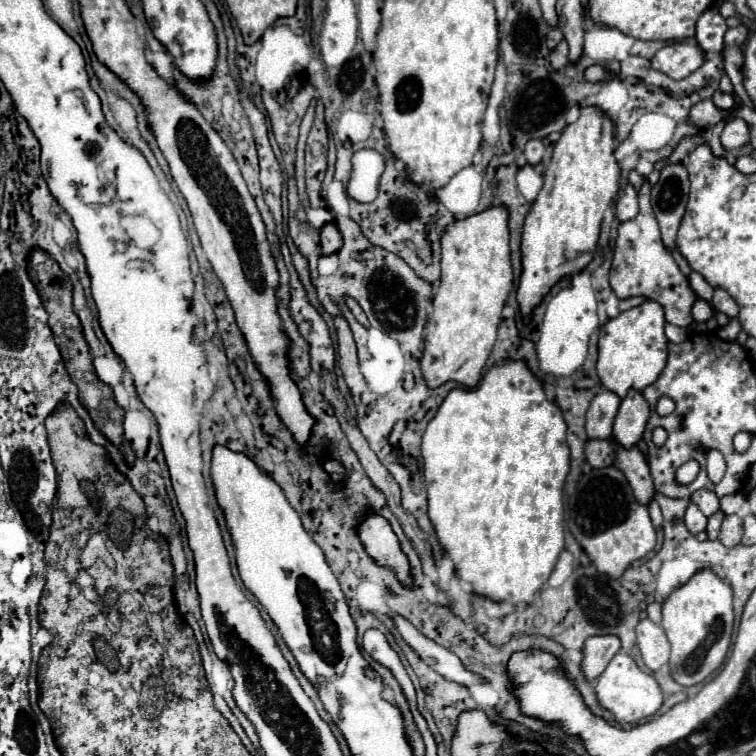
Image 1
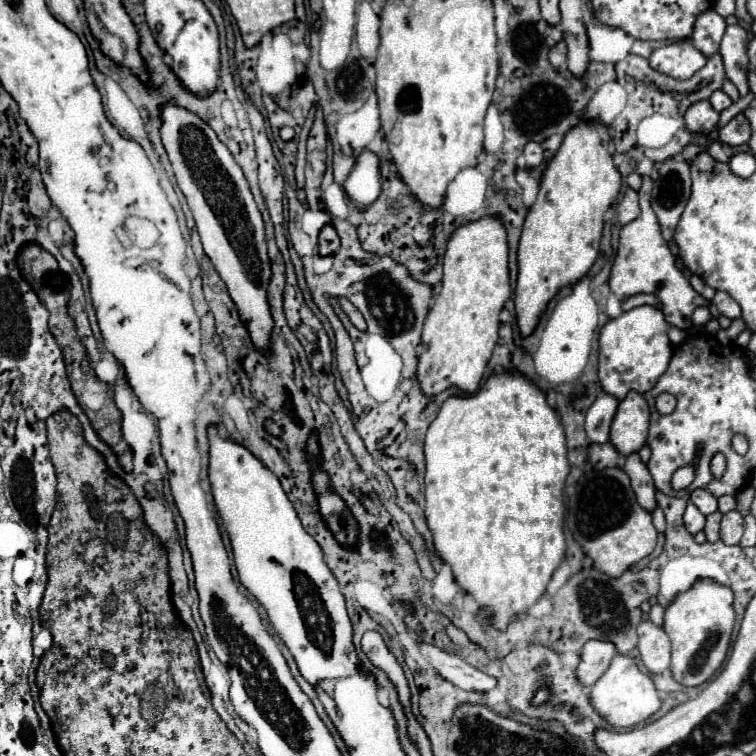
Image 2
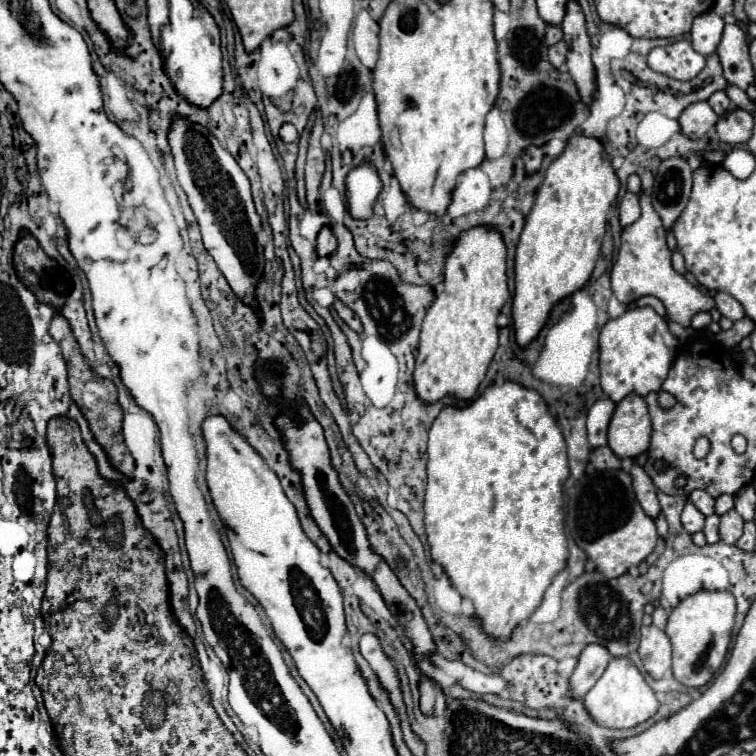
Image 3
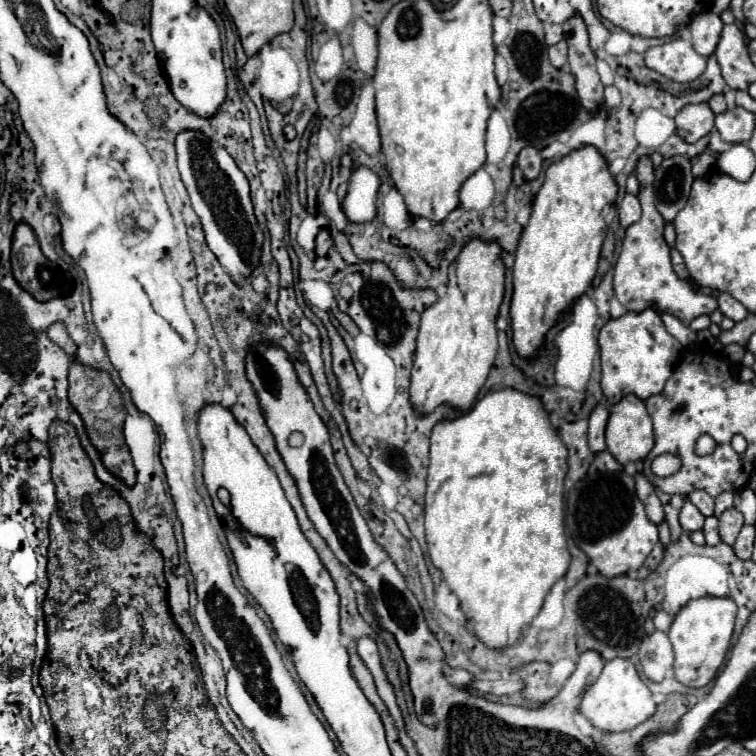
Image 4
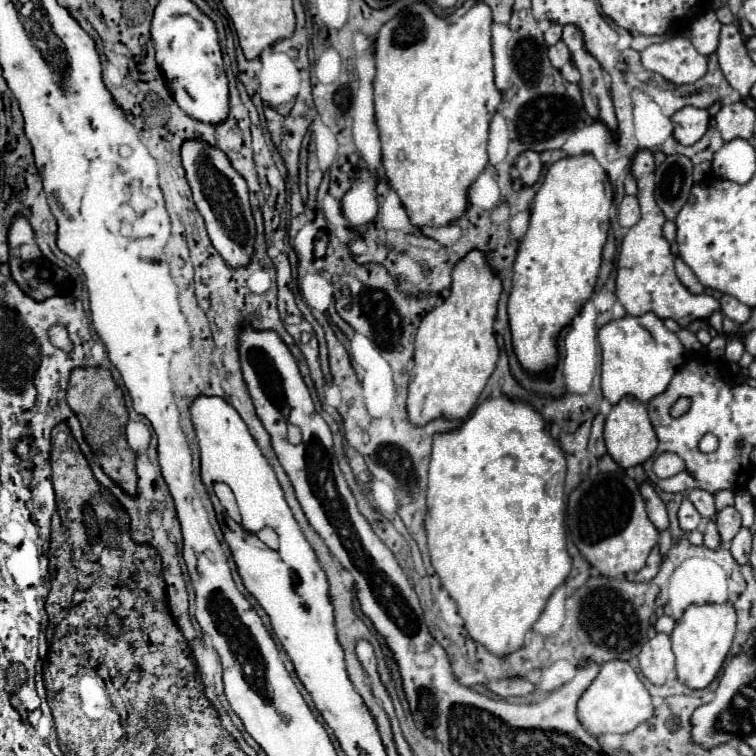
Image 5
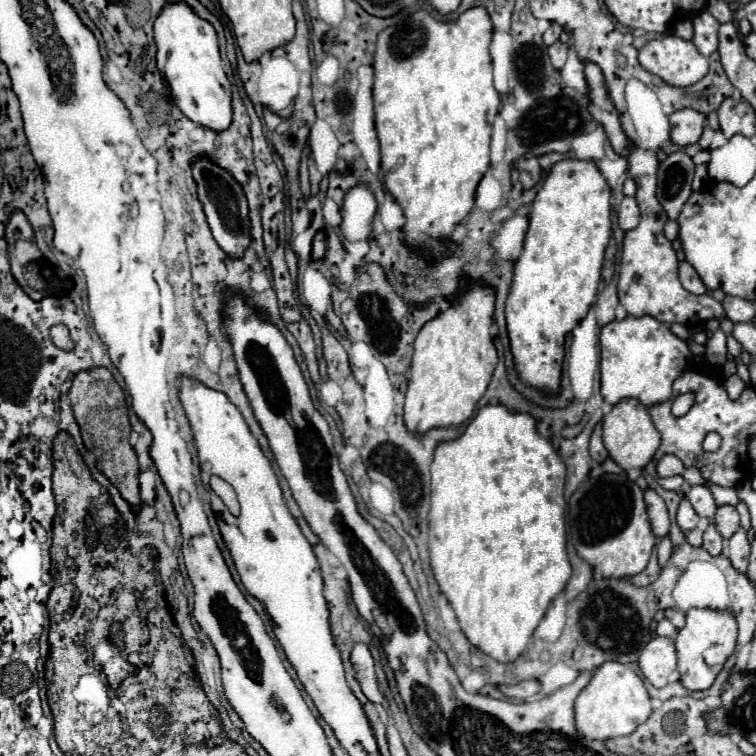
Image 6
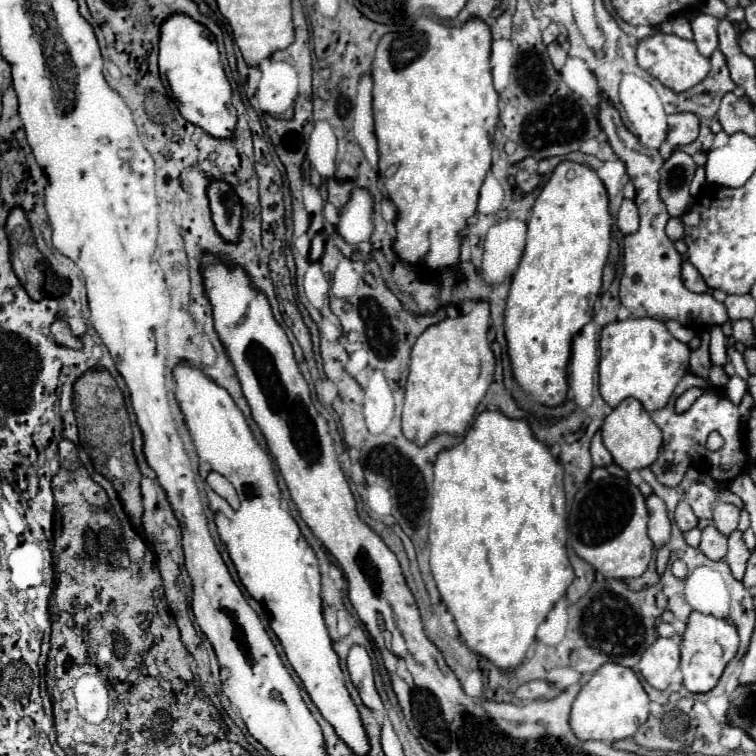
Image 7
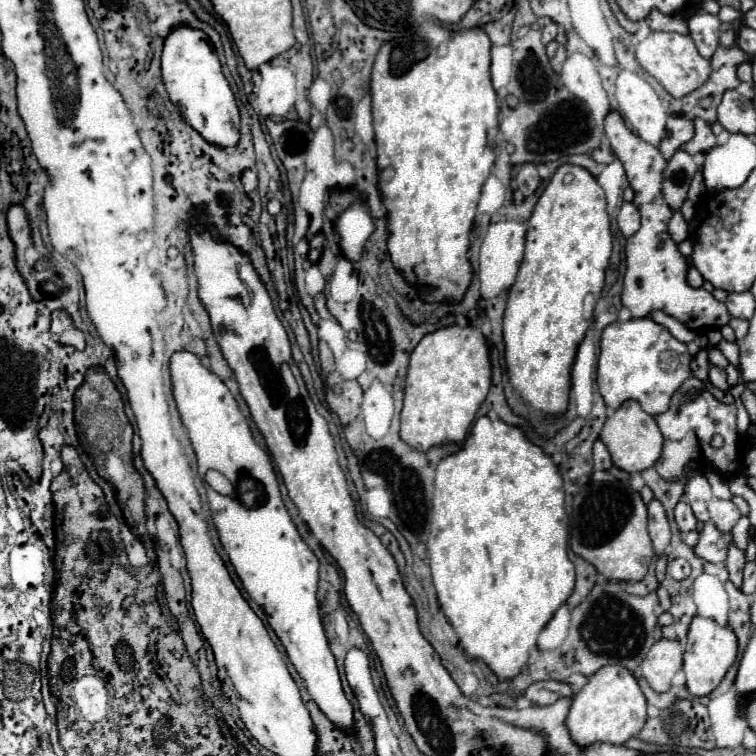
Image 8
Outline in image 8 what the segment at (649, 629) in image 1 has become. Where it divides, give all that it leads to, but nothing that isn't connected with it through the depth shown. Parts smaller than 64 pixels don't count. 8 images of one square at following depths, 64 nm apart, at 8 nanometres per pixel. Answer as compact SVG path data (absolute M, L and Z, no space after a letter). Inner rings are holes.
M658 640L640 664L642 676L656 692L666 692L670 688L672 676L682 668L684 648L678 640Z

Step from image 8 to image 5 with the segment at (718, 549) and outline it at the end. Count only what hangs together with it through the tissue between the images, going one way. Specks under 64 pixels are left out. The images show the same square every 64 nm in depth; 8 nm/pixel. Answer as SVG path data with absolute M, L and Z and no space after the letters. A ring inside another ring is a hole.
M710 520L708 522L708 526L706 526L706 530L704 530L704 544L708 546L708 548L712 548L712 550L716 550L718 546L720 546L720 534L718 534L718 530L716 530L716 522L714 520Z

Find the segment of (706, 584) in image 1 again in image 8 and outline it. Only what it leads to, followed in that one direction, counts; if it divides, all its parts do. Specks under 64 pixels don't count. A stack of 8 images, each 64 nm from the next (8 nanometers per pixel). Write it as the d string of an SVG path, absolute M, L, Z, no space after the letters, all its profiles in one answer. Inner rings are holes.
M694 616L688 630L688 642L686 642L686 652L684 652L686 688L694 696L710 694L720 684L728 668L734 664L736 650L738 650L738 640L736 640L736 634L728 626L720 626L712 618Z

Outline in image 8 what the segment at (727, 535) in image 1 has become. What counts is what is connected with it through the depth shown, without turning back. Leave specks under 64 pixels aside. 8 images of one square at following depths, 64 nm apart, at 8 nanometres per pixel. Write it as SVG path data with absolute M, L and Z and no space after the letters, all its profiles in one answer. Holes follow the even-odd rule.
M720 498L708 500L708 510L710 510L712 522L720 532L730 532L736 526L736 520L740 520L742 516L740 510L734 506L734 502L720 500Z

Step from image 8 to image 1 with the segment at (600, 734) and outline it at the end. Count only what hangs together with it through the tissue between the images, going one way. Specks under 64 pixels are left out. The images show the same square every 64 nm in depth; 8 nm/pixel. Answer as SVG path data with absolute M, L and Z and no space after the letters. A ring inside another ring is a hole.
M618 652L610 664L606 666L606 670L602 672L602 676L596 680L594 686L598 700L604 708L608 708L618 722L622 724L636 724L644 718L650 718L652 714L656 714L664 702L664 694L662 688L658 686L658 682L654 680L654 676L642 672L638 668L638 664L634 662L634 658L626 652Z

